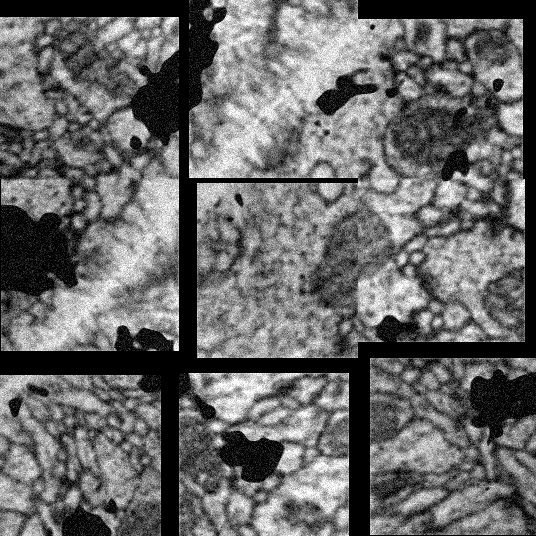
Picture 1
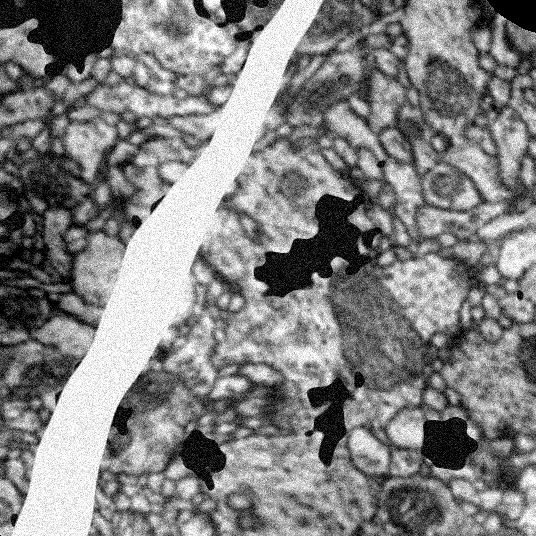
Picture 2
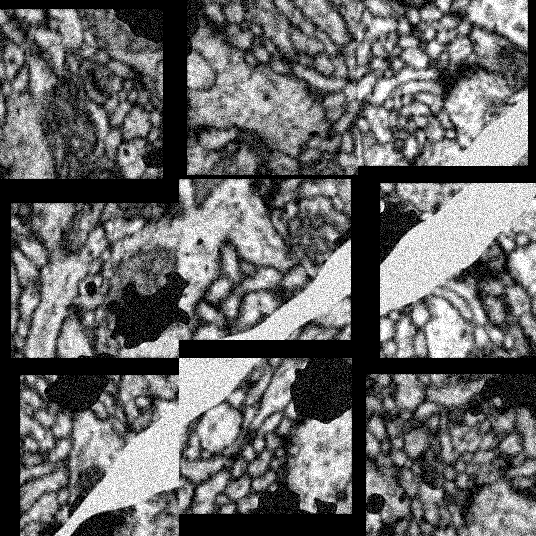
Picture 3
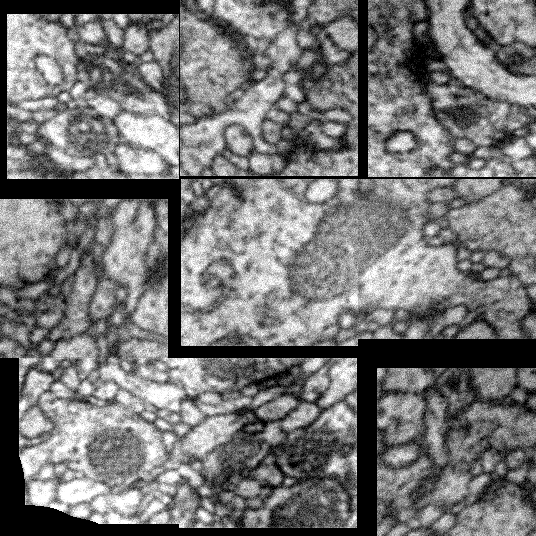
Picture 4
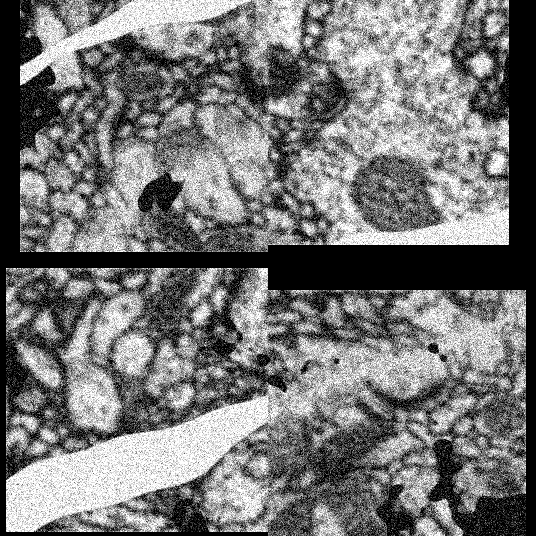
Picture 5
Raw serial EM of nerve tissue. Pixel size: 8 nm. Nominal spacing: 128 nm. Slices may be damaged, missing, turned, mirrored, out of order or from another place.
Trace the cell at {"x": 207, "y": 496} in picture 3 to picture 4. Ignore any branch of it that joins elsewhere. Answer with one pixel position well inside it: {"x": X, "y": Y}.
{"x": 37, "y": 383}

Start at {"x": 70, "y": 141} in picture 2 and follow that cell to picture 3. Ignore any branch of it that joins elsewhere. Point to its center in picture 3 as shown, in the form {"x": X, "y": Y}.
{"x": 218, "y": 429}

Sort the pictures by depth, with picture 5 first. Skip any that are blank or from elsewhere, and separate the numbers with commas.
5, 1, 2, 4, 3

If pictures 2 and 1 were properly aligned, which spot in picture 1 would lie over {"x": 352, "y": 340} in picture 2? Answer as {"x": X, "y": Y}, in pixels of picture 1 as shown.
{"x": 341, "y": 249}

